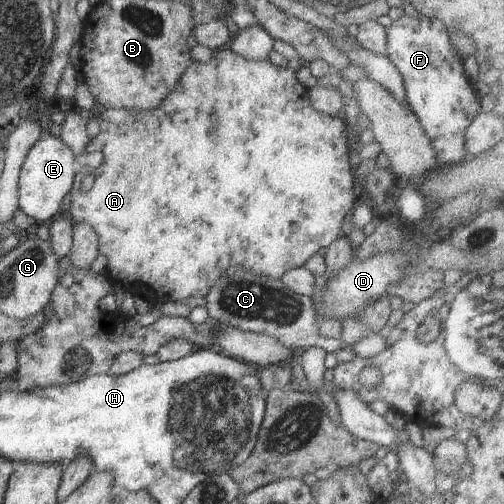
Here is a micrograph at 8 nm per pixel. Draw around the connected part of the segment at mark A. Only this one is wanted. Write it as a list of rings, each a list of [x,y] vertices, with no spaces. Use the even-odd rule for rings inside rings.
[[[225,47],[215,50],[212,60],[206,64],[194,62],[182,74],[176,88],[168,94],[158,110],[97,110],[93,117],[100,128],[88,142],[85,153],[102,152],[102,164],[99,168],[82,165],[78,169],[70,190],[72,206],[69,214],[74,223],[86,222],[96,232],[98,253],[108,259],[105,274],[113,285],[118,284],[132,296],[139,294],[151,303],[190,297],[205,298],[212,284],[228,266],[246,268],[268,278],[280,279],[286,272],[304,266],[320,248],[327,248],[338,240],[338,236],[343,236],[342,222],[353,211],[356,198],[353,190],[355,161],[348,126],[341,115],[324,116],[316,112],[308,102],[309,89],[300,84],[296,75],[292,69],[277,68],[269,61],[244,60]],[[87,176],[92,176],[94,183],[89,191],[83,191],[82,183]]]

